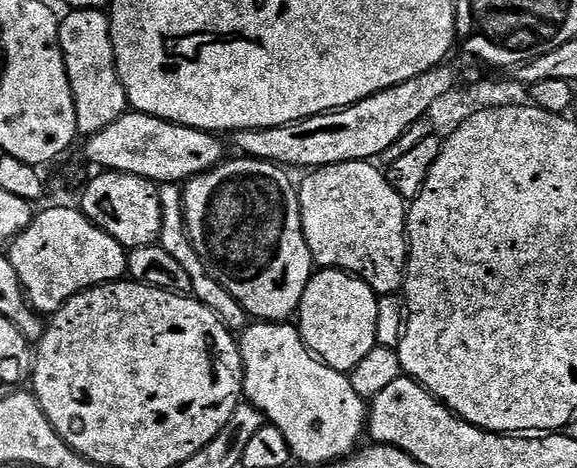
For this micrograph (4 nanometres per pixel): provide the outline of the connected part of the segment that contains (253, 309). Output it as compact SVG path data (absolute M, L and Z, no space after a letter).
M242 156L241 161L229 161L192 177L184 182L183 200L186 210L209 209L209 229L217 233L209 241L208 256L213 256L212 264L218 265L221 270L216 270L215 276L235 299L239 299L241 306L250 318L258 322L272 321L285 323L289 317L301 308L303 291L307 291L307 283L313 278L315 262L309 244L303 231L301 222L301 198L298 186L288 177L282 166L272 161L258 161L255 157Z

